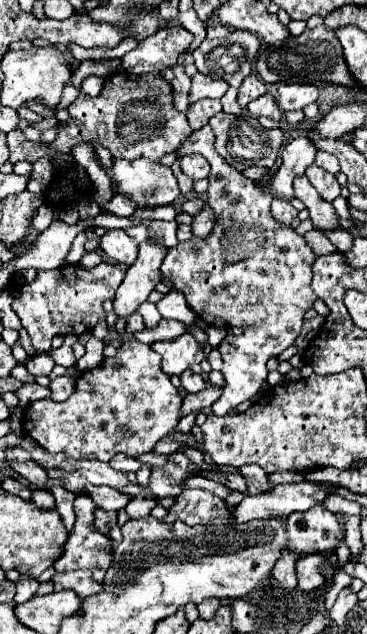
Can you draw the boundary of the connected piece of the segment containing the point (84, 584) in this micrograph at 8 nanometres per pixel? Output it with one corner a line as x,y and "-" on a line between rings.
85,571
55,573
53,583
55,583
55,591
71,589
71,591
77,593
79,599
81,599
81,595
95,595
95,593
101,593
101,589
105,589
101,583
97,583
91,577
91,573
85,573

